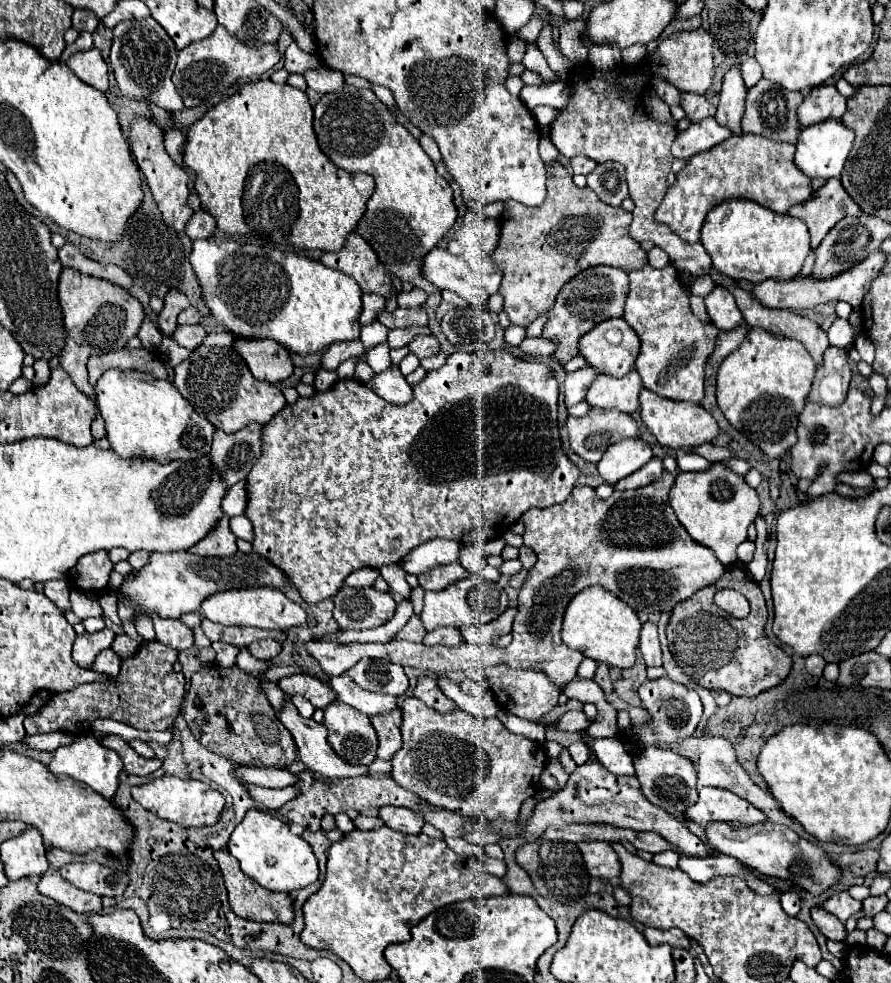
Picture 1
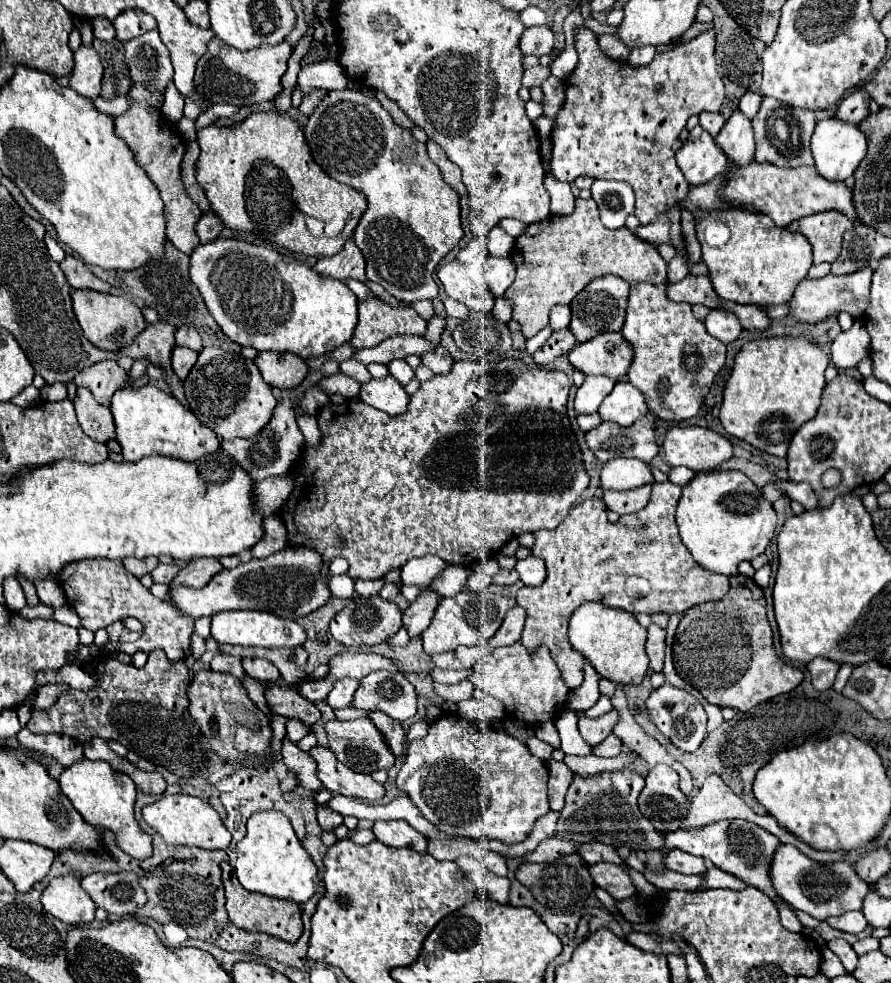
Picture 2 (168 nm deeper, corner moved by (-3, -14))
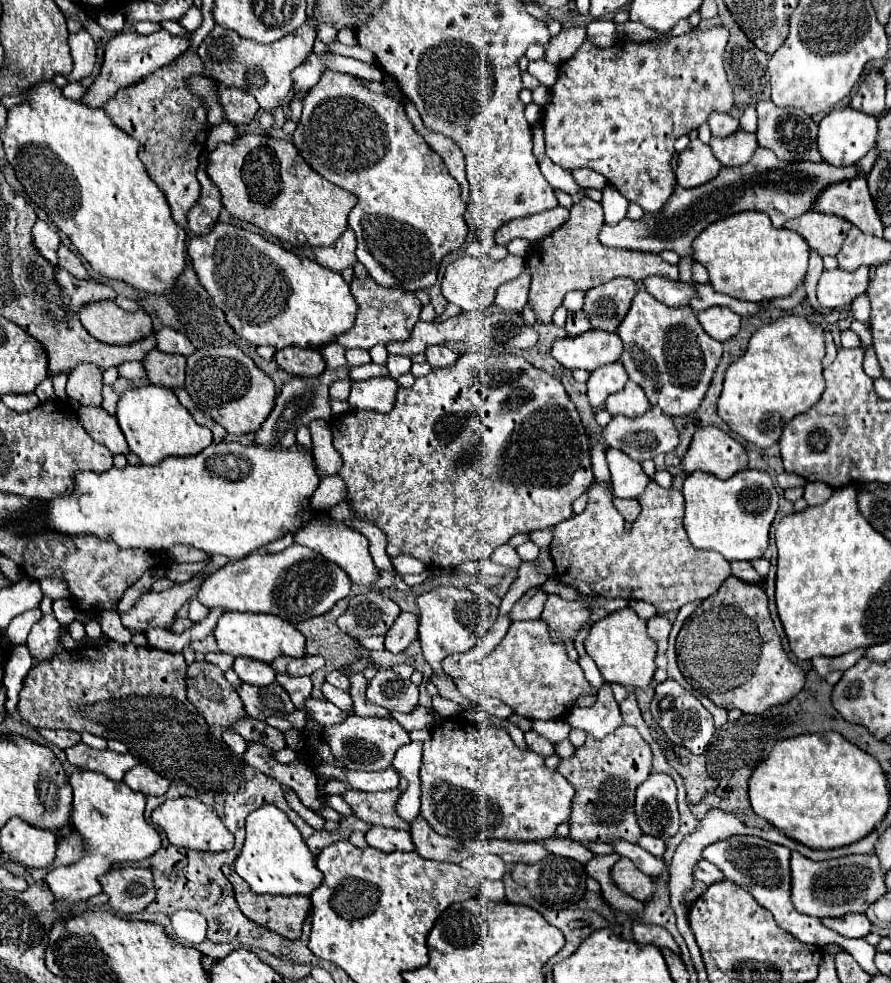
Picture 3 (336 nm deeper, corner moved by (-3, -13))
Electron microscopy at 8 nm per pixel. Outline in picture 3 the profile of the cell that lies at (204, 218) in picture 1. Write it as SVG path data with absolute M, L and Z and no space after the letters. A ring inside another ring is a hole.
M201 155L199 169L197 169L197 179L201 183L201 197L199 197L197 205L189 211L187 219L189 219L189 229L195 235L205 235L205 233L211 233L211 229L217 223L219 211L223 209L219 189L215 187L213 181L209 181L209 177L205 173L205 155Z

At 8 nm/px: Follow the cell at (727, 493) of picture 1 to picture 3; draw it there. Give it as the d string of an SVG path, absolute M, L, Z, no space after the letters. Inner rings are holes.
M743 469L735 477L719 479L711 473L689 473L683 483L685 531L695 549L721 553L727 561L753 561L769 547L769 529L777 513L779 495L773 479L763 471Z

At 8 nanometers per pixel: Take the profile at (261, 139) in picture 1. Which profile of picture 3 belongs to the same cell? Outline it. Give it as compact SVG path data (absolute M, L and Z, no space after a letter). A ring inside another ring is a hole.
M247 133L239 135L231 143L219 143L217 149L209 153L207 175L219 187L223 207L231 213L231 217L245 219L255 227L295 247L303 247L307 243L311 247L329 247L331 243L335 243L347 231L347 217L357 203L357 197L353 193L347 193L345 189L331 185L325 177L313 171L303 161L303 157L299 157L293 141L275 139L261 133Z

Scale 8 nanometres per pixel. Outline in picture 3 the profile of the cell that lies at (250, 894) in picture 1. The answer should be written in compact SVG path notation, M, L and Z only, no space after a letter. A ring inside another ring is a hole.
M223 865L221 871L229 879L229 883L233 885L239 909L247 919L251 919L253 923L257 923L261 927L267 927L267 929L279 933L285 939L299 939L301 937L303 921L307 917L307 911L311 909L309 897L303 897L303 895L289 895L289 897L285 897L285 895L257 895L257 893L251 893L251 889L247 889L247 883L233 871L233 867Z

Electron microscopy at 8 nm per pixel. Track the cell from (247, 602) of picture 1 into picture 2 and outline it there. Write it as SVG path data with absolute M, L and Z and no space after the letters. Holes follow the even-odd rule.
M237 610L237 612L217 612L211 622L211 636L219 644L231 646L263 646L263 648L297 648L305 642L305 630L295 620L283 620L269 612L251 612L251 610Z

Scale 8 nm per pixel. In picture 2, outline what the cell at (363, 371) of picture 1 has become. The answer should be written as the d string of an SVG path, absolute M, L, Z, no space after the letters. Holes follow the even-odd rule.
M355 358L343 360L343 362L341 362L341 372L347 374L347 376L351 376L351 378L355 378L355 380L359 380L361 384L365 384L365 382L371 380L371 374L369 374L369 370L365 368L365 364L359 362L359 360L355 360Z

